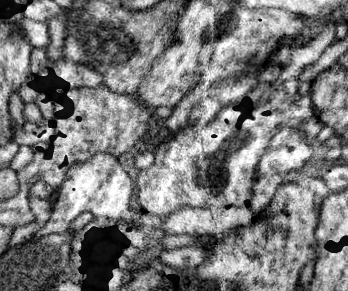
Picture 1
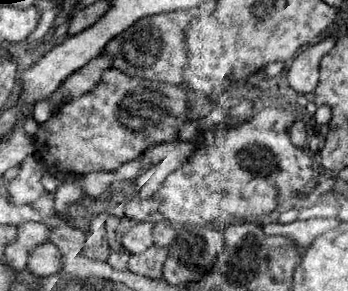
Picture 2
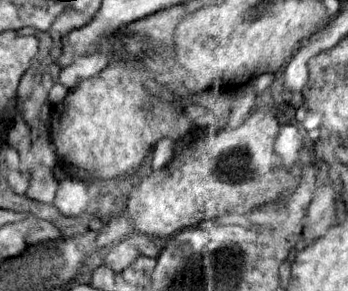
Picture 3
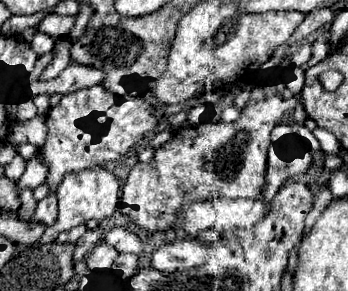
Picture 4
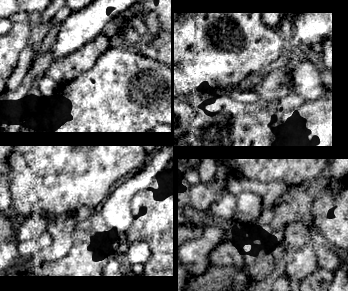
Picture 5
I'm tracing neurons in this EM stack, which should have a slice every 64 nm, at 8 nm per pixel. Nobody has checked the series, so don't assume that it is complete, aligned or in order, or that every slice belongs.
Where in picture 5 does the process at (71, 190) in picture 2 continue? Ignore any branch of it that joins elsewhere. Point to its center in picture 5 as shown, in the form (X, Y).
(249, 209)

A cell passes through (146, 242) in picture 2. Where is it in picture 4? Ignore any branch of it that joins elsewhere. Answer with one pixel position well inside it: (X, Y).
(102, 258)

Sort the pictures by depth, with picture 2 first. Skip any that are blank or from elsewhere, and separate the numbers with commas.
2, 5, 3, 4, 1

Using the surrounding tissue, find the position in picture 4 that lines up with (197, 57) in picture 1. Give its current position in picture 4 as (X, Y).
(195, 66)

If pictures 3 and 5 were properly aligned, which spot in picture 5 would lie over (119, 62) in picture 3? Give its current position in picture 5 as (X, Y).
(116, 48)

